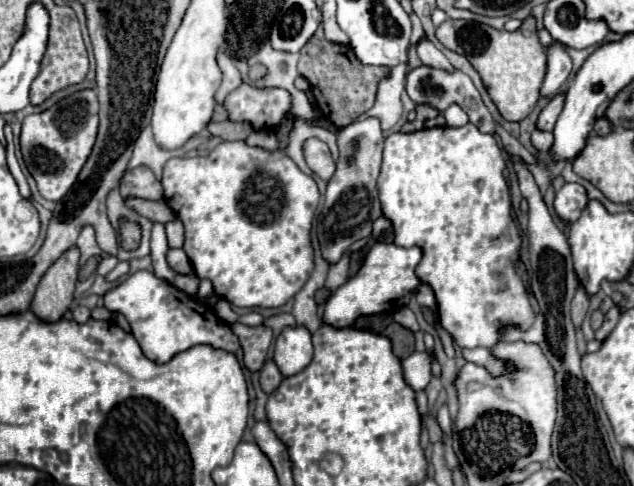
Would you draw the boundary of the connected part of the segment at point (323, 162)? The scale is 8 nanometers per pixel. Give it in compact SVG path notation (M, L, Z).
M318 138L306 140L306 144L304 144L304 156L306 156L306 164L310 166L310 170L316 176L320 176L326 182L334 176L336 164L334 164L334 160L330 156L328 146L322 140L318 140Z

